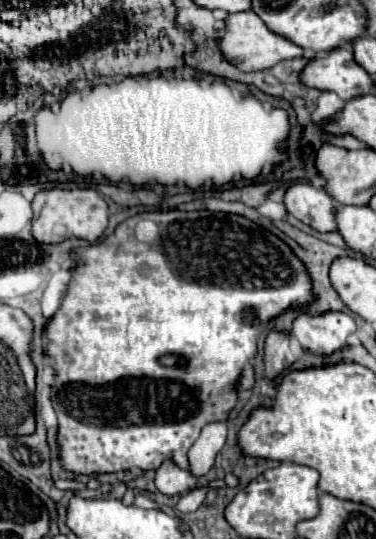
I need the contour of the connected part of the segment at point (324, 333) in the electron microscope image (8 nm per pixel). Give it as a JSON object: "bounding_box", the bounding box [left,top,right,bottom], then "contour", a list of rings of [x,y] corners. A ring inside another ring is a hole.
{"bounding_box":[293,312,355,356],"contour":[[[325,312],[321,316],[301,314],[293,324],[293,336],[301,348],[315,356],[331,356],[347,348],[347,336],[355,332],[355,322],[343,312]]]}

